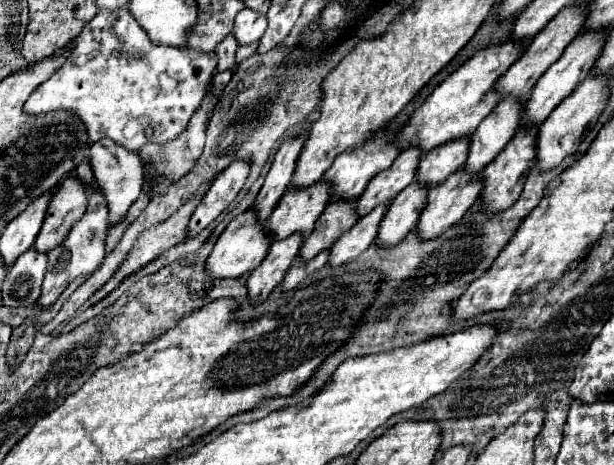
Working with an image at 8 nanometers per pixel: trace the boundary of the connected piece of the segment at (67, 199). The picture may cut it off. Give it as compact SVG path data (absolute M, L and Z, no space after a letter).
M68 177L56 185L54 197L50 199L50 213L46 213L46 225L42 225L42 233L34 241L34 251L48 253L56 245L62 245L72 225L82 219L86 203L86 189L78 185L76 177Z

